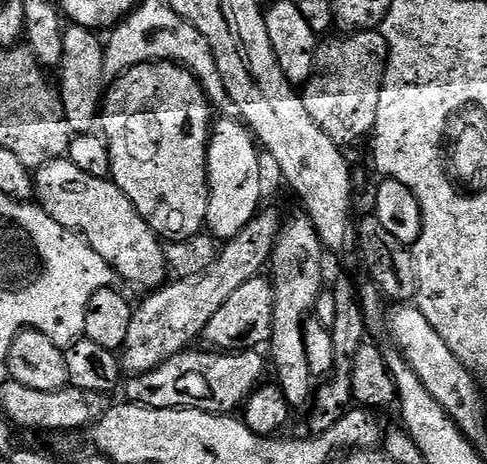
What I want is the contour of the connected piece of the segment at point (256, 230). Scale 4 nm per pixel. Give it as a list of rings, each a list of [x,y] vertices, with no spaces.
[[[261,211],[233,240],[219,249],[216,261],[199,278],[180,278],[171,284],[149,291],[130,318],[130,331],[118,353],[121,373],[129,377],[141,376],[157,368],[178,352],[189,347],[191,340],[199,341],[206,330],[206,322],[222,310],[222,302],[269,267],[276,240],[280,237],[282,216],[276,212]]]

